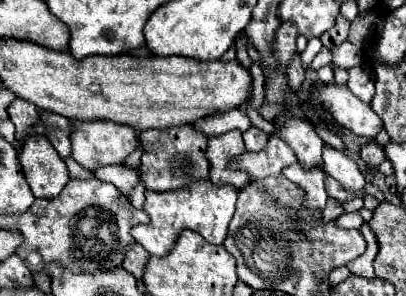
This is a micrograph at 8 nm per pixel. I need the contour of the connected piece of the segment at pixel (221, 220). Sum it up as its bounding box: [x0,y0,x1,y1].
[131,180,237,256]

